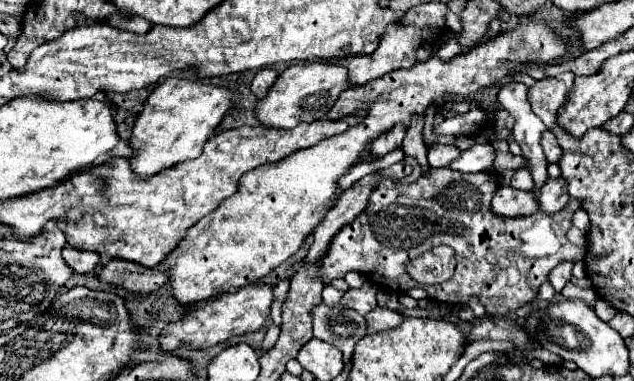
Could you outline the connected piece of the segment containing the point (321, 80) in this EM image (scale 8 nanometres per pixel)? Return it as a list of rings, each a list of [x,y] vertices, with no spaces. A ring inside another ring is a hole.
[[[303,62],[301,66],[289,66],[285,72],[279,74],[277,82],[273,84],[273,90],[269,90],[267,98],[259,100],[257,104],[257,118],[263,126],[269,128],[295,128],[299,122],[315,122],[323,120],[329,112],[329,108],[335,104],[339,94],[347,90],[349,84],[349,72],[347,68],[339,64],[329,62]]]

